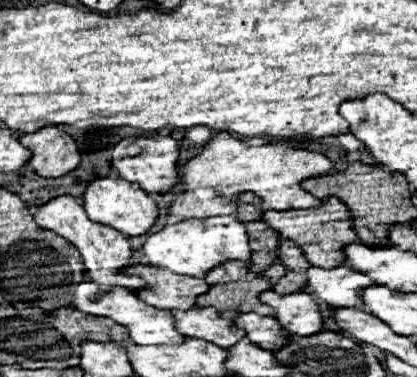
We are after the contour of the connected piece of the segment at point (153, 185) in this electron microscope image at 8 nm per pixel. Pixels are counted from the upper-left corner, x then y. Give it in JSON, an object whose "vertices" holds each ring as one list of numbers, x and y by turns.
{"vertices":[[151,135,151,137,127,137,117,143,113,155,113,167,119,177,131,183,137,183,147,193,165,193,177,183,177,163,179,143,171,137]]}

